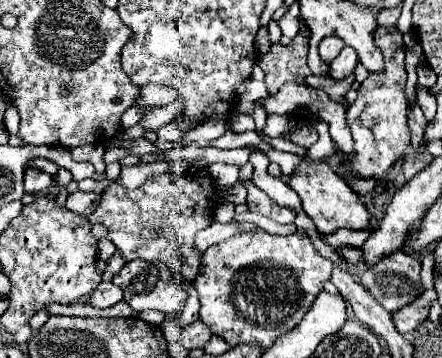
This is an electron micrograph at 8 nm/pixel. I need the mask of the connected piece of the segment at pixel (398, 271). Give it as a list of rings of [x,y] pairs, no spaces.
[[[342,247],[336,249],[342,259],[348,263],[350,269],[354,269],[358,273],[358,277],[362,279],[362,285],[370,291],[370,295],[374,299],[378,299],[378,303],[388,311],[388,313],[396,313],[398,309],[410,305],[414,299],[418,299],[424,291],[422,281],[420,281],[420,269],[422,263],[408,253],[394,253],[394,257],[384,257],[378,265],[374,265],[374,269],[358,269],[358,265],[354,265],[354,261],[358,261],[358,249],[356,247]]]

